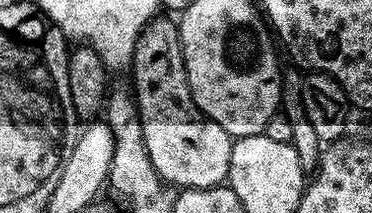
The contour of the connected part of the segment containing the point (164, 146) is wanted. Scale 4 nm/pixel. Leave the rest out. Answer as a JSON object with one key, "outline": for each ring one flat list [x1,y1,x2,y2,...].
{"outline":[[155,18,144,28,129,67,130,74,135,75,133,95,145,134,145,150,149,150,149,162,164,184,179,190,217,187,229,174,233,138,197,106,187,81,179,25,174,19,161,19]]}

